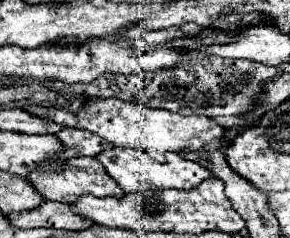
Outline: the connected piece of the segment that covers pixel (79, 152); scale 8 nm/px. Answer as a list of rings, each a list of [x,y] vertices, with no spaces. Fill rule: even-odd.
[[[63,129],[57,133],[57,137],[65,145],[65,157],[95,157],[97,153],[105,149],[113,149],[113,143],[105,143],[99,135],[93,135],[91,131],[81,131],[81,129]]]

